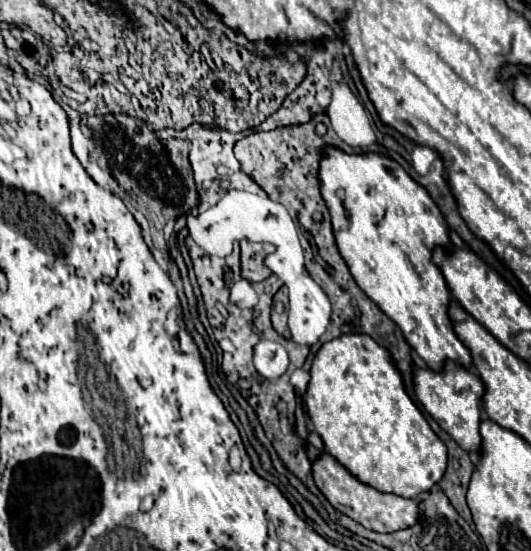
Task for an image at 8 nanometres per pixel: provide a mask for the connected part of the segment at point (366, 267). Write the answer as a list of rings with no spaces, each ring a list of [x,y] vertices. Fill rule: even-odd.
[[[323,147],[321,161],[319,161],[319,189],[321,197],[329,209],[335,241],[339,247],[341,257],[345,259],[353,279],[365,291],[365,295],[389,317],[397,323],[403,331],[405,341],[417,351],[417,355],[435,371],[441,369],[445,359],[453,359],[463,367],[471,367],[471,353],[469,349],[455,337],[451,327],[447,307],[449,307],[449,291],[439,267],[431,261],[431,253],[435,245],[447,247],[449,245],[449,231],[447,223],[437,209],[435,201],[429,193],[411,179],[405,169],[379,153],[345,153],[337,147]],[[337,191],[343,191],[339,197]]]

